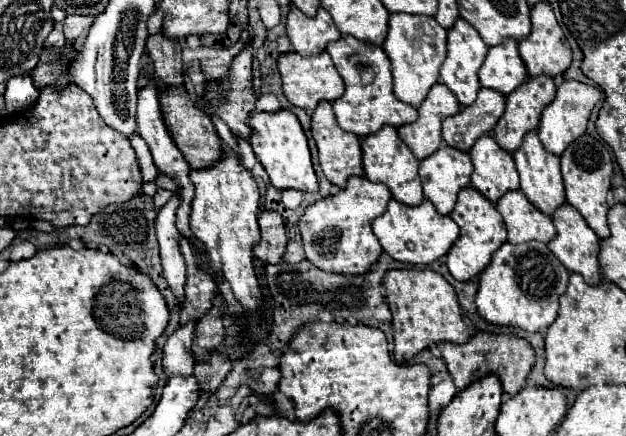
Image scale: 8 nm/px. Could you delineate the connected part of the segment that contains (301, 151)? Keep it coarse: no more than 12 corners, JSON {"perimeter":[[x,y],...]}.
{"perimeter":[[254,112],[252,150],[278,190],[316,192],[298,118]]}

